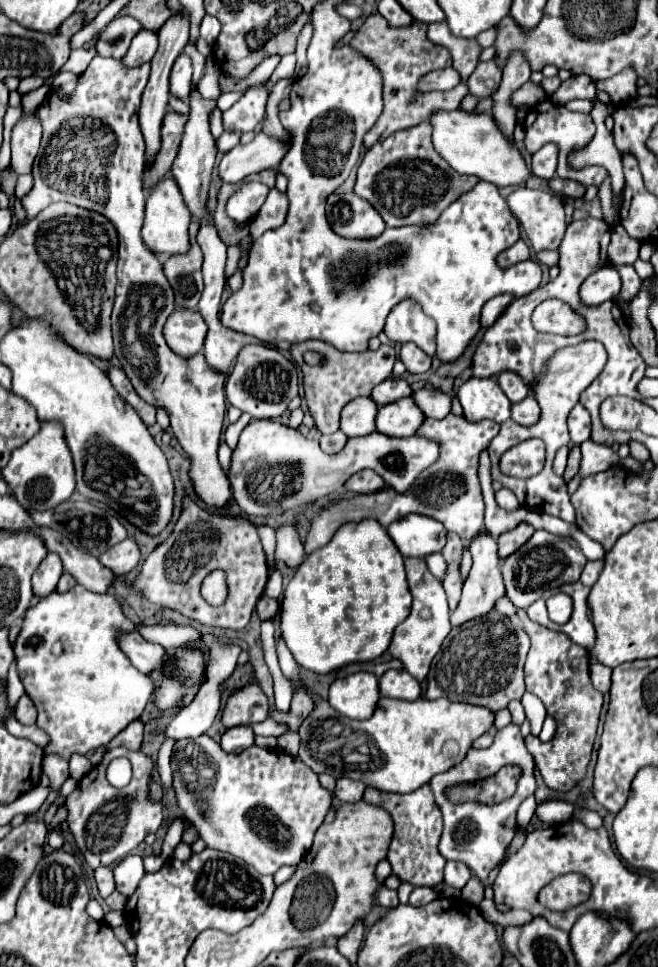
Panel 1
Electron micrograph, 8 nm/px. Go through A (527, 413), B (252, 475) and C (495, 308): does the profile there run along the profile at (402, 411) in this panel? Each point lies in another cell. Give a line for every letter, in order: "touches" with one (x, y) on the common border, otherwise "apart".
A: apart
B: touches (394, 436)
C: apart

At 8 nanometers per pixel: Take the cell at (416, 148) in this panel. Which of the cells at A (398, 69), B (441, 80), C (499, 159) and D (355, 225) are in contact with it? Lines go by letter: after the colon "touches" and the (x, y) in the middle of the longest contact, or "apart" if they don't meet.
A: touches (395, 131)
B: apart
C: touches (445, 159)
D: touches (373, 206)

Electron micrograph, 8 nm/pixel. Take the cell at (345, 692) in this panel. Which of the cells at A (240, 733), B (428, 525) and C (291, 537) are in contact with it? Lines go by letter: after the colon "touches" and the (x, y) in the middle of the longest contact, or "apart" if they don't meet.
A: apart
B: apart
C: apart

